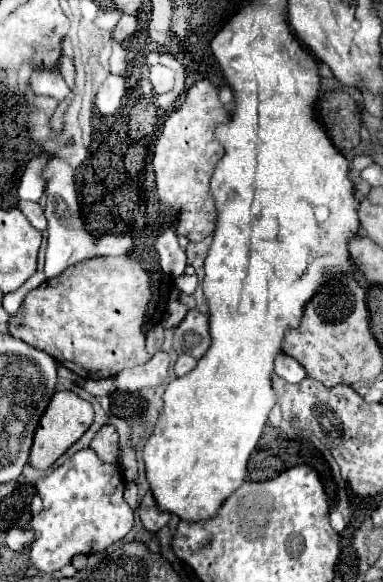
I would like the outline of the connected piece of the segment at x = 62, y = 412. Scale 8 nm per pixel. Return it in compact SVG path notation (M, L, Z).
M56 392L40 422L38 422L38 428L34 432L34 440L32 440L32 448L30 448L30 458L28 458L28 464L36 470L48 470L88 428L94 420L94 410L92 404L80 396L76 396L74 392Z

